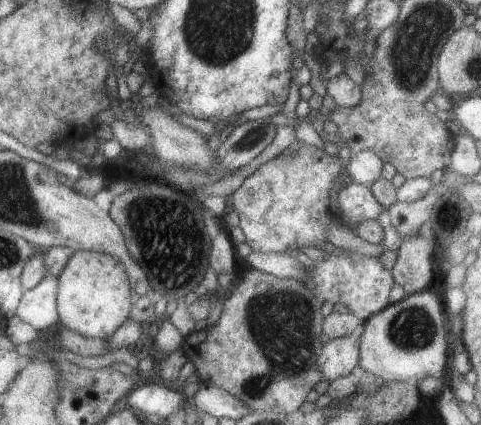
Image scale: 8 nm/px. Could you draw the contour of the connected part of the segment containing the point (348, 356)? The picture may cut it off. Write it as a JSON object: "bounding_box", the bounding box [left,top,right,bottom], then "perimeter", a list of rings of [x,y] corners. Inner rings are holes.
{"bounding_box":[318,331,360,382],"perimeter":[[[360,331],[325,343],[318,357],[318,368],[324,379],[332,382],[336,377],[358,370],[360,358]]]}

